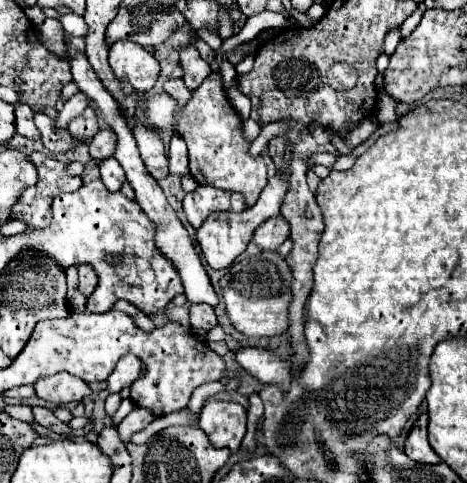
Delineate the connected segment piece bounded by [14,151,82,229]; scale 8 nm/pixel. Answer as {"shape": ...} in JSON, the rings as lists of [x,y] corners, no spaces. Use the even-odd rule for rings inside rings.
{"shape":[[[34,151],[30,161],[38,169],[38,183],[14,205],[14,219],[22,219],[28,223],[28,229],[44,229],[52,219],[52,199],[62,191],[76,191],[82,185],[80,177],[72,177],[66,173],[66,165],[60,159]]]}

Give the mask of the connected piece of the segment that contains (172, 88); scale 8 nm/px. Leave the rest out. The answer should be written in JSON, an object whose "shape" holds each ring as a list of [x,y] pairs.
{"shape":[[[166,79],[164,91],[170,93],[180,105],[186,105],[190,101],[190,97],[192,97],[192,89],[186,87],[184,79]]]}

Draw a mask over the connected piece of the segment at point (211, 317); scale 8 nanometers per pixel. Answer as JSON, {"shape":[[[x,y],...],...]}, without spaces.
{"shape":[[[192,303],[190,305],[190,325],[194,329],[212,329],[216,325],[216,313],[206,303]]]}

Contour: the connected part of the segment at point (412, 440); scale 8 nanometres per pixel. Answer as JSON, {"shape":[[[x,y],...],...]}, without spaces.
{"shape":[[[414,425],[408,439],[406,439],[406,445],[404,445],[404,451],[406,455],[416,461],[416,463],[428,463],[428,465],[438,465],[442,463],[442,459],[432,451],[430,443],[428,443],[428,437],[426,437],[426,429],[420,427],[420,425]]]}

